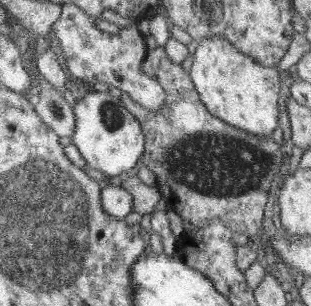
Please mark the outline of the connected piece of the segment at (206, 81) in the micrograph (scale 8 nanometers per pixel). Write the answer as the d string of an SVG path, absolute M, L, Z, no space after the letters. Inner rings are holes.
M207 37L195 44L192 77L207 108L216 117L254 137L272 137L277 127L277 99L281 77L277 68L261 67L227 37Z

